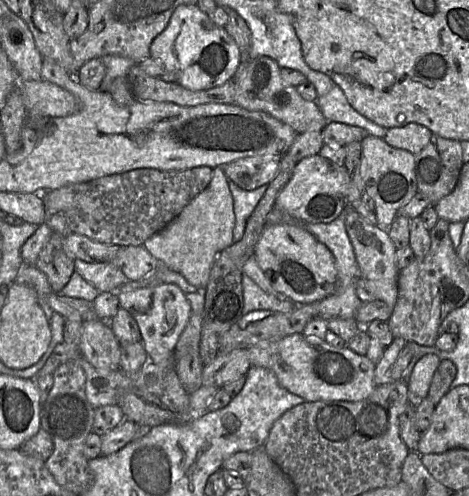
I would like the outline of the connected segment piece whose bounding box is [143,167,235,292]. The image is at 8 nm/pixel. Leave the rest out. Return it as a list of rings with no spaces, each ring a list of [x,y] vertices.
[[[222,167],[213,168],[212,179],[209,185],[195,196],[169,224],[161,231],[146,239],[143,246],[151,253],[160,264],[174,272],[182,274],[185,279],[199,291],[204,291],[207,286],[212,266],[216,256],[232,245],[235,215],[233,198]]]

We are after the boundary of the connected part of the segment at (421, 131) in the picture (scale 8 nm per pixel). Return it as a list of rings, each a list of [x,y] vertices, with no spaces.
[[[417,123],[387,129],[384,140],[392,147],[405,149],[412,154],[419,153],[430,141],[432,132]]]

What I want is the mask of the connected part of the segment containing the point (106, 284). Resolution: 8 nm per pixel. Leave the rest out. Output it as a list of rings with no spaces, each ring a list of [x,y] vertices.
[[[74,260],[74,271],[92,284],[99,292],[118,291],[128,278],[111,261],[86,262]]]

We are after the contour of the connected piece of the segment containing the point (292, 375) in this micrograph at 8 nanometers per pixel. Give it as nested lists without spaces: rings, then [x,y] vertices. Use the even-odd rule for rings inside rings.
[[[295,333],[247,349],[251,366],[273,371],[283,388],[302,397],[305,402],[338,400],[356,402],[369,397],[376,388],[374,382],[376,364],[366,355],[357,354],[348,346],[338,348],[327,343],[325,339]]]

